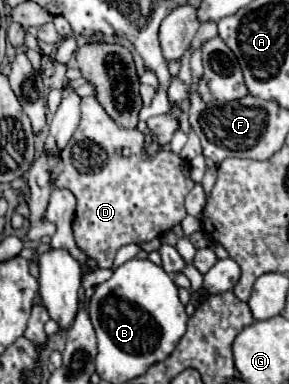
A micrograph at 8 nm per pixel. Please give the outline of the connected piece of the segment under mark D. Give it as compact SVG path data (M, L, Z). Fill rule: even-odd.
M95 97L81 99L81 123L71 143L61 151L63 171L55 187L67 187L75 195L75 243L93 257L101 269L113 267L115 253L123 245L147 243L161 237L187 215L183 201L193 189L187 163L165 149L151 157L143 143L143 133L119 127Z

